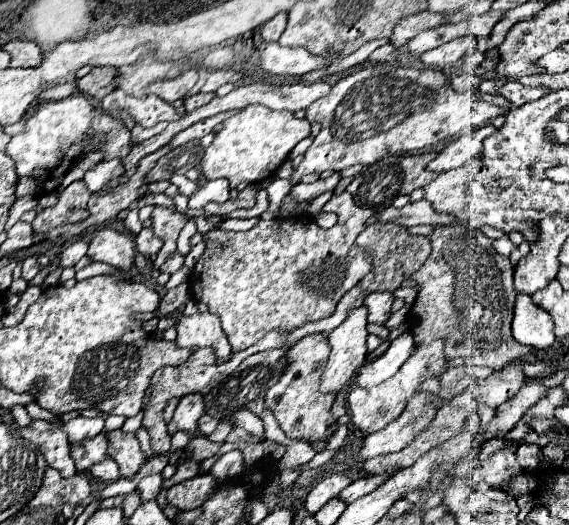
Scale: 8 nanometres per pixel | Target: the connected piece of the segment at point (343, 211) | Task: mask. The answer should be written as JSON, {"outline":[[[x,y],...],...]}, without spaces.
{"outline":[[[347,191],[335,195],[325,205],[325,211],[333,211],[339,217],[339,221],[331,229],[323,229],[311,217],[303,215],[299,219],[261,219],[259,225],[243,233],[211,229],[205,235],[207,247],[193,269],[193,279],[190,279],[191,293],[195,301],[207,303],[209,311],[221,317],[221,327],[227,333],[233,351],[247,349],[273,329],[291,331],[303,323],[319,321],[331,315],[339,299],[371,271],[371,257],[367,249],[359,249],[355,239],[367,227],[367,219],[373,215],[373,211],[357,207]]]}

